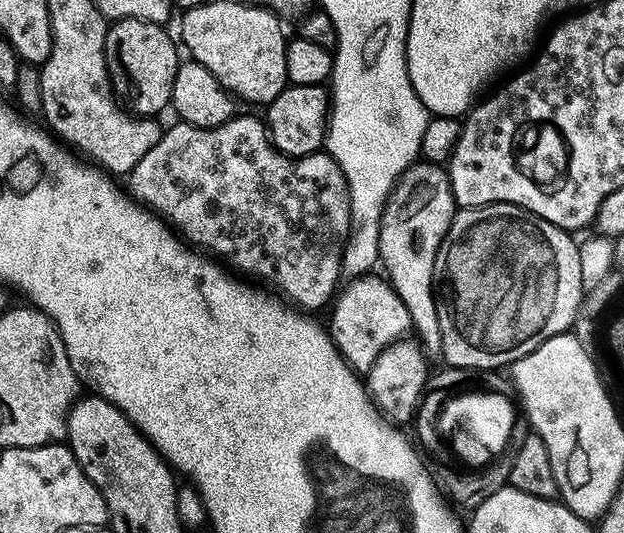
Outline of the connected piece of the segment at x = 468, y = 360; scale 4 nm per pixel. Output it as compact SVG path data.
M494 202L491 206L472 206L460 209L451 222L447 241L441 244L439 255L435 261L435 284L433 287L436 296L437 316L443 316L453 324L453 330L441 330L441 344L443 345L441 358L442 361L448 362L449 367L471 372L474 370L495 372L498 371L498 366L510 367L511 363L523 357L522 351L515 350L515 346L519 346L519 342L531 342L531 338L535 338L535 334L539 334L539 326L543 326L543 318L547 318L547 310L551 310L551 298L555 298L555 266L551 266L551 250L547 250L547 246L543 246L543 242L539 242L539 238L535 238L535 230L539 230L539 226L532 224L523 226L524 221L515 221L516 219L528 219L531 216L529 211L522 210L520 206L514 206L508 202Z

